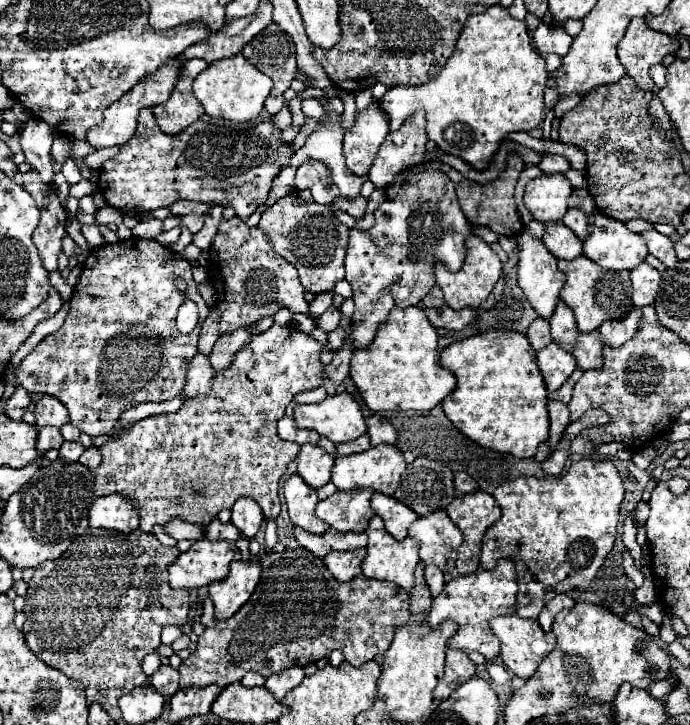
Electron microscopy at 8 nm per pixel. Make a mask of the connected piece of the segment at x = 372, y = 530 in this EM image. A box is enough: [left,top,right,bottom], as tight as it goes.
[362,516,418,590]

